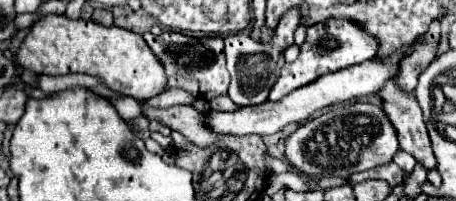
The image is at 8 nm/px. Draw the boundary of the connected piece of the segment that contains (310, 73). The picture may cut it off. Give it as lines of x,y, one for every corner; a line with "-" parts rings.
331,18
327,22
315,24
315,26
311,26
307,30
307,38
305,38
305,44
301,46
299,58
281,68
281,74
279,74
275,86
273,86
271,94
269,94
269,100
277,102
283,96
287,96
289,92
315,82
319,76
325,76
325,74
343,70
347,66
359,64
363,60
369,60
369,58
375,56
377,48
379,48
377,38
371,38
367,32
361,30
361,26
357,26
351,20
335,20
335,18

